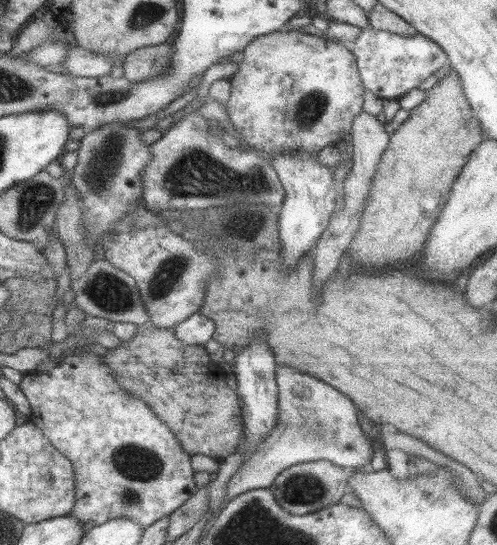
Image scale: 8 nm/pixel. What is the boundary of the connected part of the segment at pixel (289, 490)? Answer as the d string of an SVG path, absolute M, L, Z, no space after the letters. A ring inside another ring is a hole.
M327 460L303 462L289 466L278 474L269 490L278 504L290 514L310 514L340 503L340 498L350 491L349 477L350 472Z

